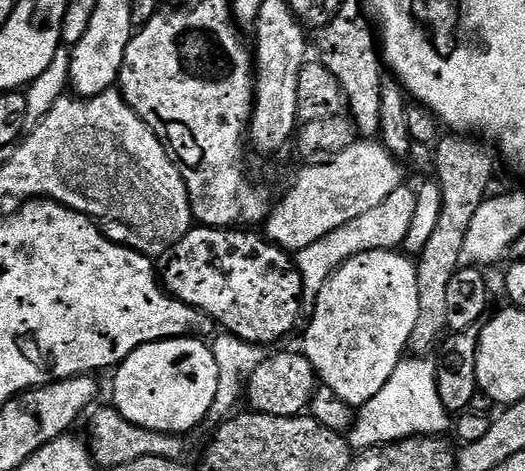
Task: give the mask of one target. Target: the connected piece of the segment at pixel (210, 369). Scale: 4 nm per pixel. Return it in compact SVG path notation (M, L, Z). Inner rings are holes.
M194 338L161 339L159 343L140 345L140 349L133 351L124 362L118 364L113 372L115 375L112 406L124 417L128 417L132 425L171 433L187 433L186 431L192 430L193 427L201 428L207 413L212 409L212 401L216 401L218 370L213 350Z

